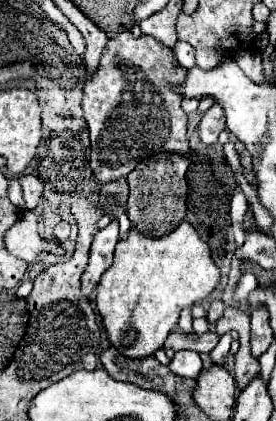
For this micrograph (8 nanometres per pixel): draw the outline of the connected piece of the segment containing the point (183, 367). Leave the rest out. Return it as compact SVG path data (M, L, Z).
M178 351L168 365L178 377L196 379L202 371L202 359L196 351Z

